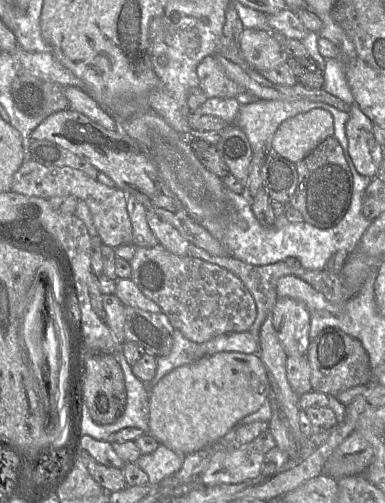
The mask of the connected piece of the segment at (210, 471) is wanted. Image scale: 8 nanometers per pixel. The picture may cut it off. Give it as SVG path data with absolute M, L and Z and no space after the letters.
M268 429L238 449L219 451L199 475L199 481L203 485L216 485L256 478L261 474L266 453L275 446L275 439Z

